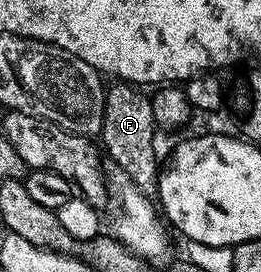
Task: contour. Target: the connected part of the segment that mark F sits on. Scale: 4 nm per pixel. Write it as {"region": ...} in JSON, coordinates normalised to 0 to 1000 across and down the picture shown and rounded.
{"region":[[[456,298],[425,313],[406,338],[406,408],[391,445],[387,548],[406,548],[402,577],[437,592],[433,607],[479,632],[510,662],[513,676],[548,706],[579,721],[605,706],[605,643],[613,636],[613,596],[605,610],[605,551],[590,540],[590,415],[582,412],[582,371],[544,346],[548,335],[525,313]]]}

